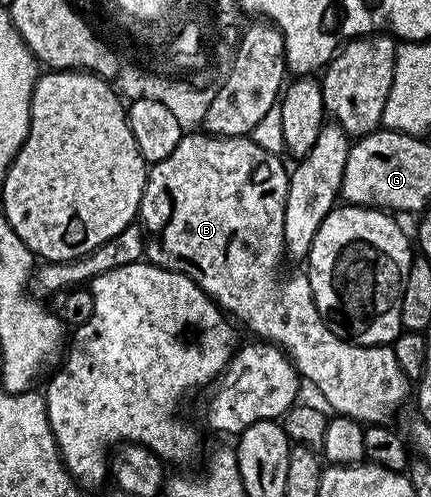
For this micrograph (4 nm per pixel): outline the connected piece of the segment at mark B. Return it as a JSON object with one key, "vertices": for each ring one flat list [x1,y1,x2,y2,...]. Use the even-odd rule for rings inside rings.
{"vertices":[[199,131,199,133,187,132,180,139,180,143,176,143,176,151,172,151,172,155,168,155,168,159,153,162,146,174,146,186,144,187,140,210,141,224,148,234,146,237,146,257,151,265,160,265,164,269,171,269,191,277,222,308,222,312,233,318,239,326,247,325,258,336,255,338,268,339,269,344,277,345,293,361,294,368,298,370,299,378,303,382,311,381,318,388,319,395,334,408,333,412,335,414,351,417,353,421,363,422,367,426,389,422,389,417,405,403,406,396,409,393,411,396,412,393,411,382,404,375,404,371,400,371,400,363,396,363,393,348,389,345,356,345,353,341,345,341,342,337,337,337,316,307,309,276,290,277,287,281,282,281,281,275,278,274,278,268,281,267,282,261,284,262,286,252,284,207,288,199,288,183,290,182,287,166,282,166,282,159,279,154,269,153,258,146,249,136,216,137,205,131]]}

